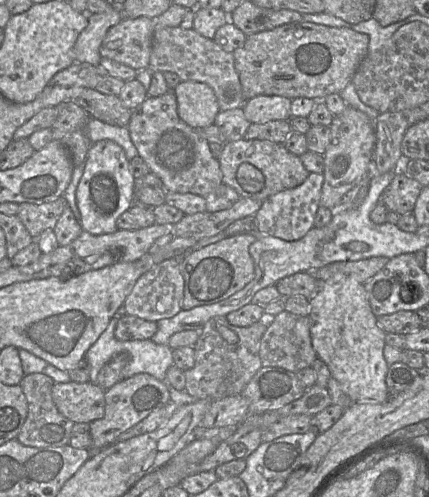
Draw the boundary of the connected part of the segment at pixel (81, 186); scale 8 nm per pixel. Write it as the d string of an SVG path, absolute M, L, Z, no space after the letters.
M111 140L92 144L84 162L83 175L76 189L76 203L82 229L92 235L116 232L118 217L134 203L134 182L129 160L122 147Z

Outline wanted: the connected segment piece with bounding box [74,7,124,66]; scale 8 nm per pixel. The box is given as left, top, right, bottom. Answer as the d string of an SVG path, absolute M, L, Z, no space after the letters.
M120 7L107 12L88 15L88 23L74 45L74 61L99 66L102 56L100 47L108 30L124 18Z

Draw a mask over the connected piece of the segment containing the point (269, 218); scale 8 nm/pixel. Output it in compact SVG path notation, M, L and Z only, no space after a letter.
M310 173L301 185L283 190L263 200L261 207L254 214L257 232L285 241L297 241L304 237L314 227L315 216L320 207L323 182L322 173Z

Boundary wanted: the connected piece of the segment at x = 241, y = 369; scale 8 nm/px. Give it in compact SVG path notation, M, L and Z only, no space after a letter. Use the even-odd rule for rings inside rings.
M264 313L260 321L249 327L238 327L229 323L226 316L217 316L209 320L201 330L201 334L193 346L195 365L184 371L185 391L200 399L217 400L228 396L241 395L253 376L262 368L258 355L261 338L268 326L274 320L273 315ZM216 324L221 324L233 331L238 338L235 344L226 342L216 330Z

